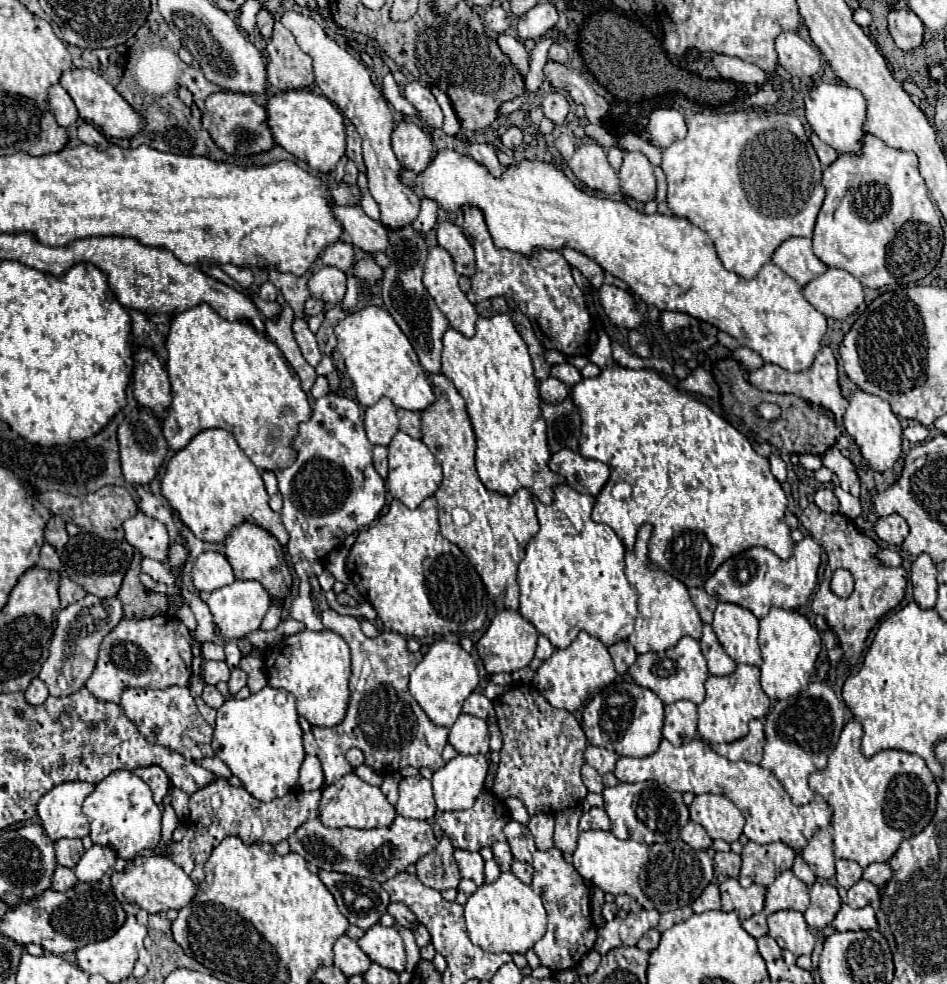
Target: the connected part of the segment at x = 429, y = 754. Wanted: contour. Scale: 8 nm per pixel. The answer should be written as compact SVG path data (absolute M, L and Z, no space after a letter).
M332 608L324 610L320 618L328 630L346 640L352 652L350 702L344 720L332 728L312 726L310 732L304 732L306 754L320 758L324 782L330 786L352 772L352 766L346 762L350 748L360 748L364 762L380 774L398 772L404 766L428 766L432 772L440 770L446 764L442 750L448 742L448 728L436 726L408 690L408 676L422 660L422 652L410 652L406 638L396 632L382 632L378 638L368 638L362 634L358 618L340 616Z

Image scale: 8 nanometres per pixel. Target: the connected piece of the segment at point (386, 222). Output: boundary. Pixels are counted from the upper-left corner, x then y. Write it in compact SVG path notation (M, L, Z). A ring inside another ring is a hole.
M284 12L280 22L296 36L296 42L300 44L300 48L314 60L314 76L316 76L316 84L322 90L322 94L330 102L334 102L338 110L356 126L362 138L362 154L364 154L364 164L366 164L366 174L368 174L368 190L380 206L382 226L390 230L400 230L404 226L410 226L420 212L422 198L398 180L398 172L402 170L402 166L396 160L392 146L390 146L390 134L394 128L392 112L388 108L386 98L372 84L370 72L356 56L340 48L334 40L330 40L314 18L302 16L298 12Z

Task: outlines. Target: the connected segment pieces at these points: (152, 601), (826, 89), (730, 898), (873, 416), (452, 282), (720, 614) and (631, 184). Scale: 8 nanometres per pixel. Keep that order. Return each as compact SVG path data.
M136 550L134 552L134 560L124 576L122 588L118 592L118 598L124 602L124 616L156 616L156 614L166 614L168 612L168 596L160 594L160 592L152 592L148 590L142 582L140 582L140 562L142 562L142 554Z
M822 82L806 94L804 104L806 104L806 120L822 142L832 146L838 154L860 150L860 138L864 136L862 124L866 118L866 102L858 90L842 84Z
M726 878L720 884L720 894L722 894L722 910L732 912L736 910L740 920L746 920L764 908L764 898L766 898L766 886L752 884L750 888L742 888L736 878Z
M854 390L848 396L844 428L850 434L850 438L860 446L862 456L868 460L868 464L874 470L884 472L884 470L892 468L892 464L898 460L900 450L902 450L902 426L900 426L896 414L892 414L892 408L888 406L888 402L884 402L880 396L868 394L864 390Z
M434 246L428 252L428 260L424 264L424 286L436 300L436 306L446 314L450 326L466 338L474 336L478 314L458 286L452 256L440 246Z
M718 602L712 628L726 654L736 664L762 664L758 648L758 618L750 610L738 604Z
M624 152L624 162L620 166L620 186L624 194L644 204L656 196L654 168L642 152Z

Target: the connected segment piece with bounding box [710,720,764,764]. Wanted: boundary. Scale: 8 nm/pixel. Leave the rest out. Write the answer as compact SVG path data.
M752 720L750 732L736 742L710 744L710 748L716 754L720 754L720 756L724 756L732 762L744 760L744 762L750 762L750 764L760 764L762 746L764 746L764 724L762 724L762 720Z

